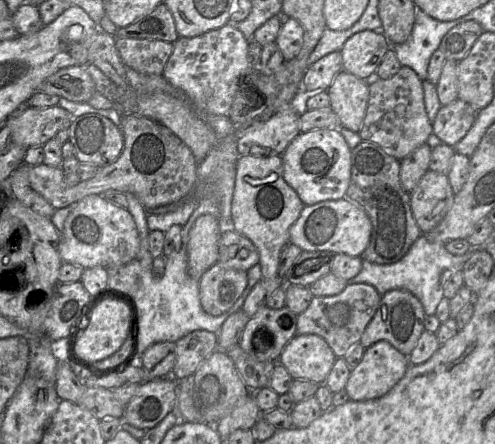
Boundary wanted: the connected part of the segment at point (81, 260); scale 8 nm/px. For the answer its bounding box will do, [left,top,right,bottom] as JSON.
[60,194,140,269]

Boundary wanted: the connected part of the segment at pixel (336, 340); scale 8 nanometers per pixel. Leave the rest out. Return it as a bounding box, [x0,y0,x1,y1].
[296,282,381,357]

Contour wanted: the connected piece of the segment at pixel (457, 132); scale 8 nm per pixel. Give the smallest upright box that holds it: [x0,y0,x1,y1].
[433,99,478,147]

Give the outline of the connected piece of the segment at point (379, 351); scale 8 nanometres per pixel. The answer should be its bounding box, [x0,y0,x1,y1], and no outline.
[345,340,409,401]

